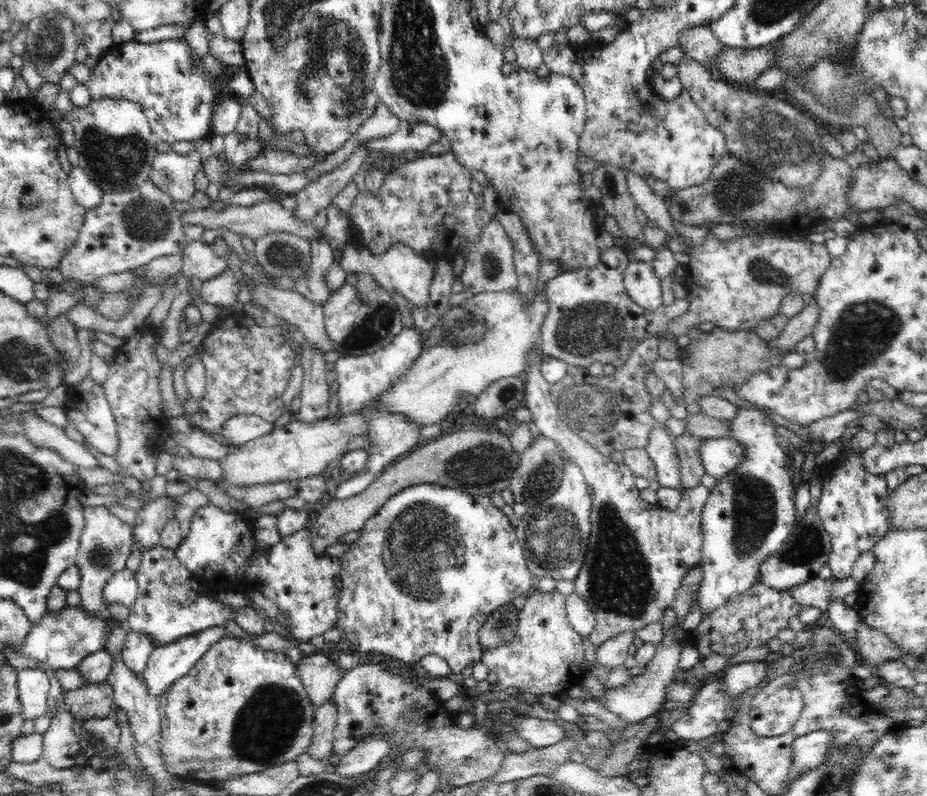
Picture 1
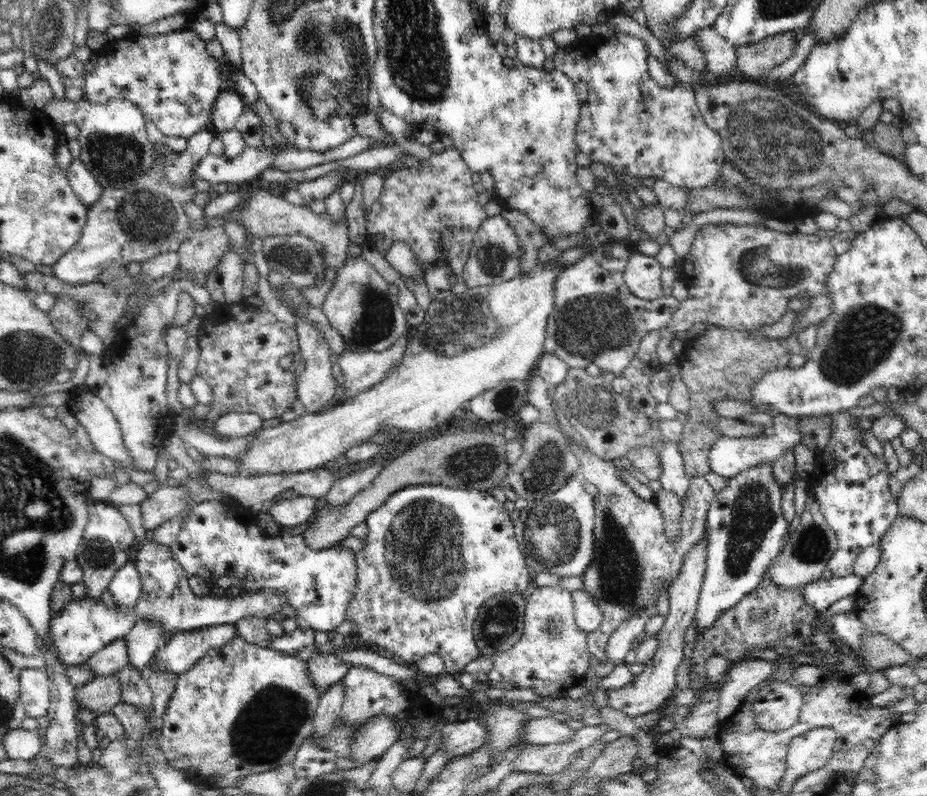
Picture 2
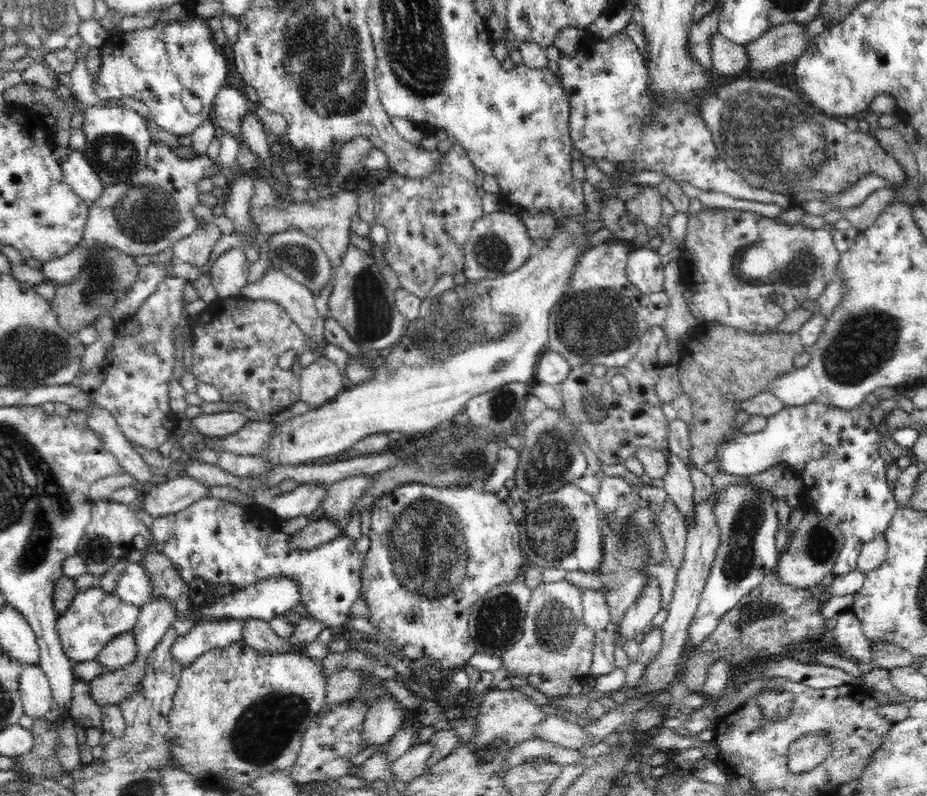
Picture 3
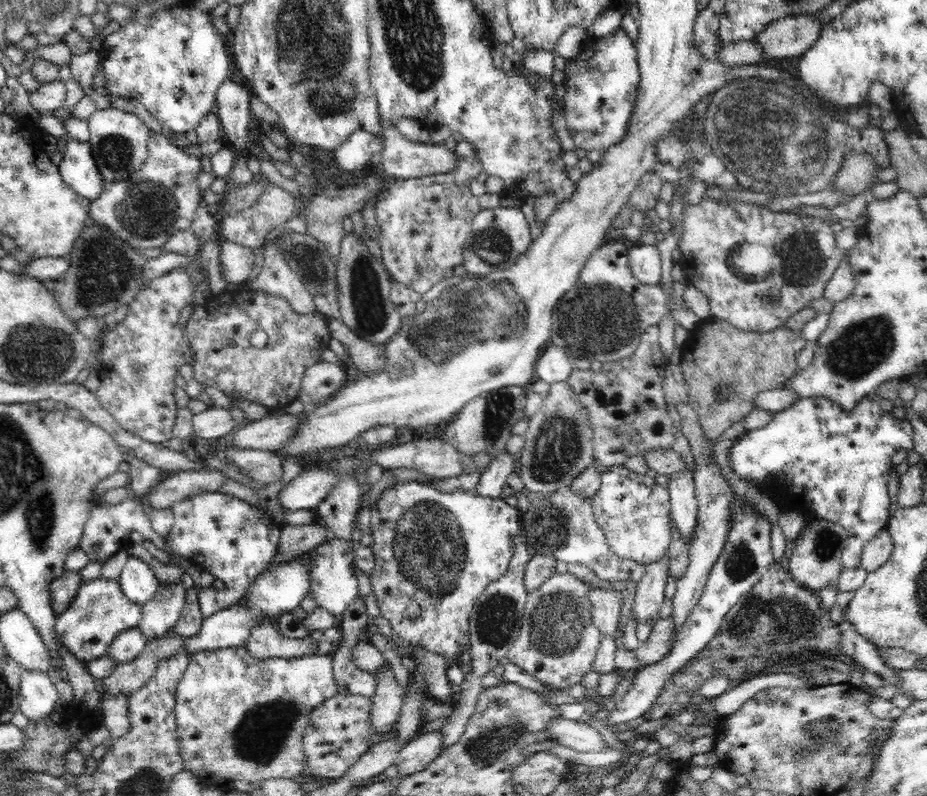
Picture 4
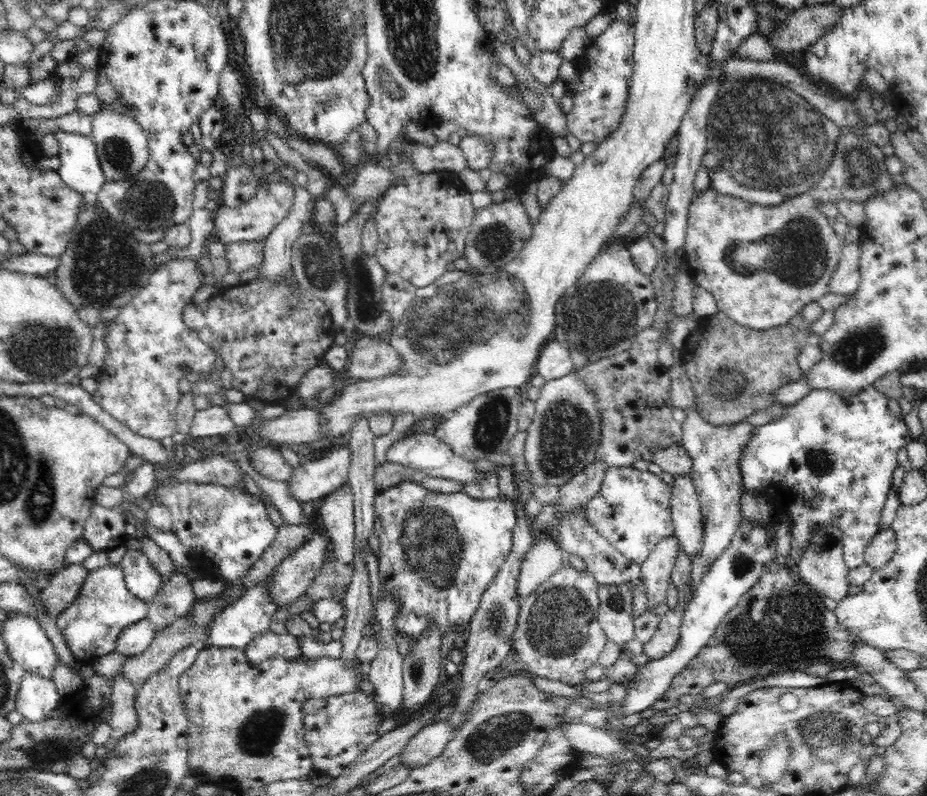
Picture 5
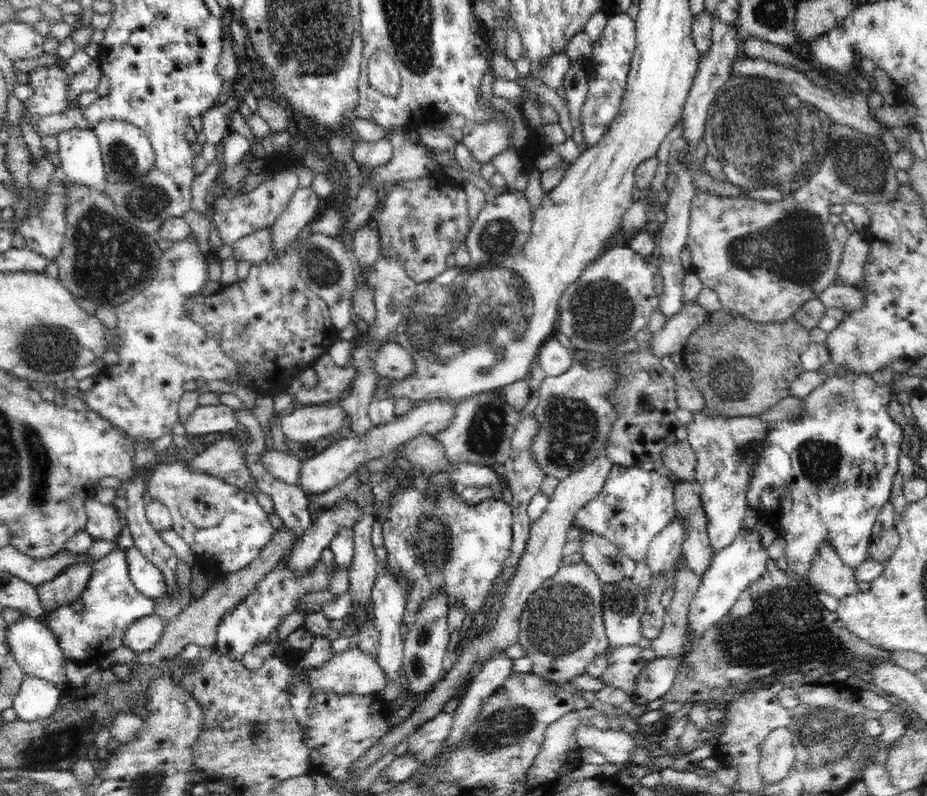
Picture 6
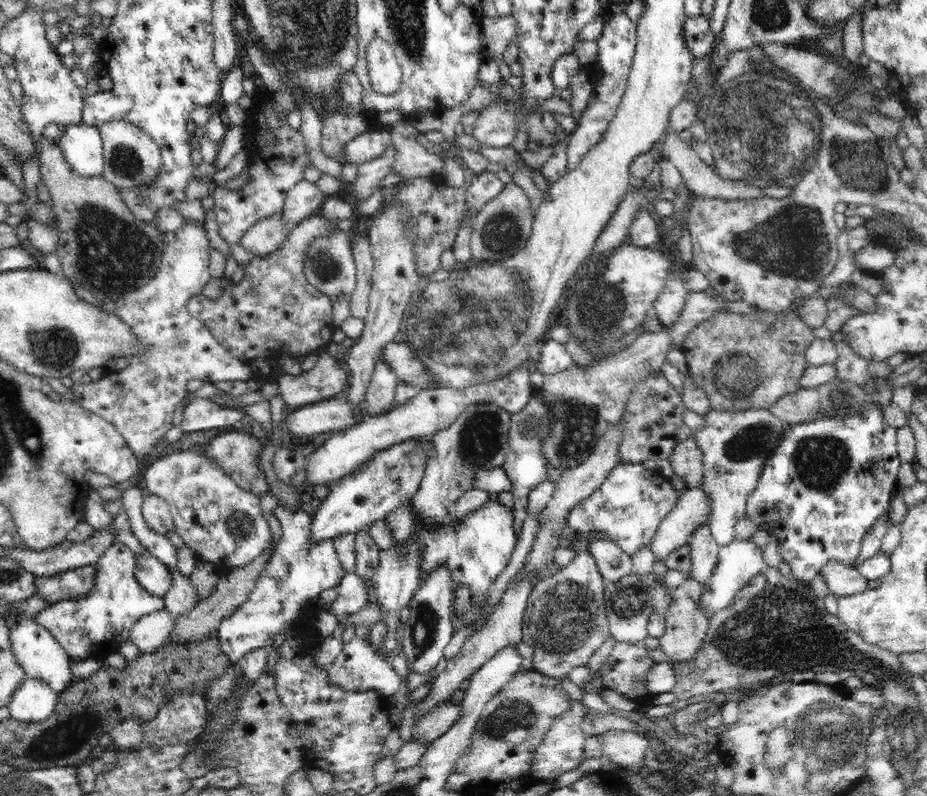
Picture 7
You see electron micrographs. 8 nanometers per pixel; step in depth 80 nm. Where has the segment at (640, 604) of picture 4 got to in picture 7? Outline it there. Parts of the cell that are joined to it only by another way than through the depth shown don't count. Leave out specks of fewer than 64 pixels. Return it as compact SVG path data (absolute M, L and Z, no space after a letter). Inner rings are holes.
M700 486L686 488L679 495L675 505L664 517L664 520L662 520L658 530L652 537L650 545L651 550L653 550L654 562L655 558L661 558L665 562L670 552L687 544L692 532L700 524L708 523L708 520L710 520L710 512L712 512L712 503L710 503L710 497L706 495L706 491Z

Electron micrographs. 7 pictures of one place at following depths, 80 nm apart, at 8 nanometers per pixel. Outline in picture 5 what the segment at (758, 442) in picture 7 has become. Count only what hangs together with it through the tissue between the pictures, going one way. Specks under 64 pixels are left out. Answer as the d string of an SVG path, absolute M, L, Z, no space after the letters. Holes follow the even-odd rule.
M687 409L685 411L687 418L682 422L683 430L683 442L684 448L688 451L688 455L691 456L693 461L693 468L691 473L691 479L696 487L698 493L699 503L703 514L704 521L704 540L702 540L702 546L700 546L700 554L691 561L692 563L692 576L690 576L690 582L686 582L684 588L678 588L678 604L683 606L683 612L688 608L688 604L693 597L695 586L702 580L704 573L709 569L709 566L730 546L732 536L734 532L738 530L740 522L742 522L742 506L740 505L740 498L742 498L742 492L745 488L743 486L743 477L740 471L740 460L742 450L744 446L750 442L752 438L752 432L755 428L747 420L726 425L726 426L714 426L706 421L696 409Z

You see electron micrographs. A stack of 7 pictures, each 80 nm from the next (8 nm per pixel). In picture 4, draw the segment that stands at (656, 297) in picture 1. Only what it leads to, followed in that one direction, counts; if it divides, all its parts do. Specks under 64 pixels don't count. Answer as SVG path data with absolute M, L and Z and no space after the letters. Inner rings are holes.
M641 243L628 252L628 262L634 277L646 285L660 284L660 253L657 245Z

